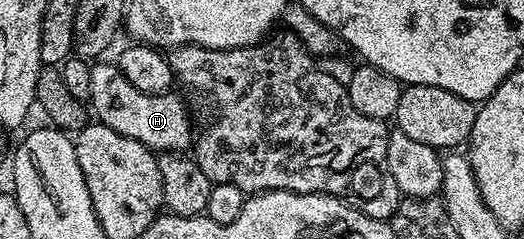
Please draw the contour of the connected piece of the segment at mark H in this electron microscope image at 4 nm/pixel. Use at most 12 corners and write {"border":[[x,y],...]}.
{"border":[[117,63],[90,65],[99,121],[155,154],[192,144],[186,104],[149,96]]}

